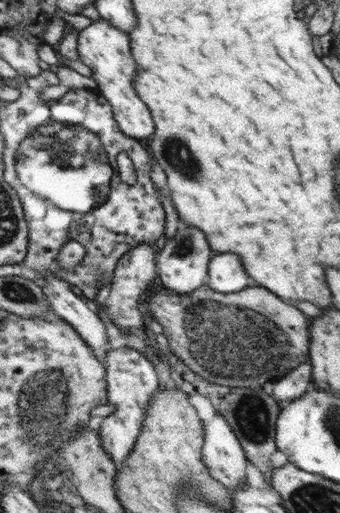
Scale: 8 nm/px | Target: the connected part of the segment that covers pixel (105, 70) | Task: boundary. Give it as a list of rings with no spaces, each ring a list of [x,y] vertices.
[[[95,20],[84,30],[78,31],[77,50],[80,61],[91,69],[97,89],[110,102],[114,120],[123,134],[146,144],[153,134],[154,122],[148,106],[139,98],[132,85],[137,65],[131,56],[128,34],[119,28],[113,28],[107,20]]]

